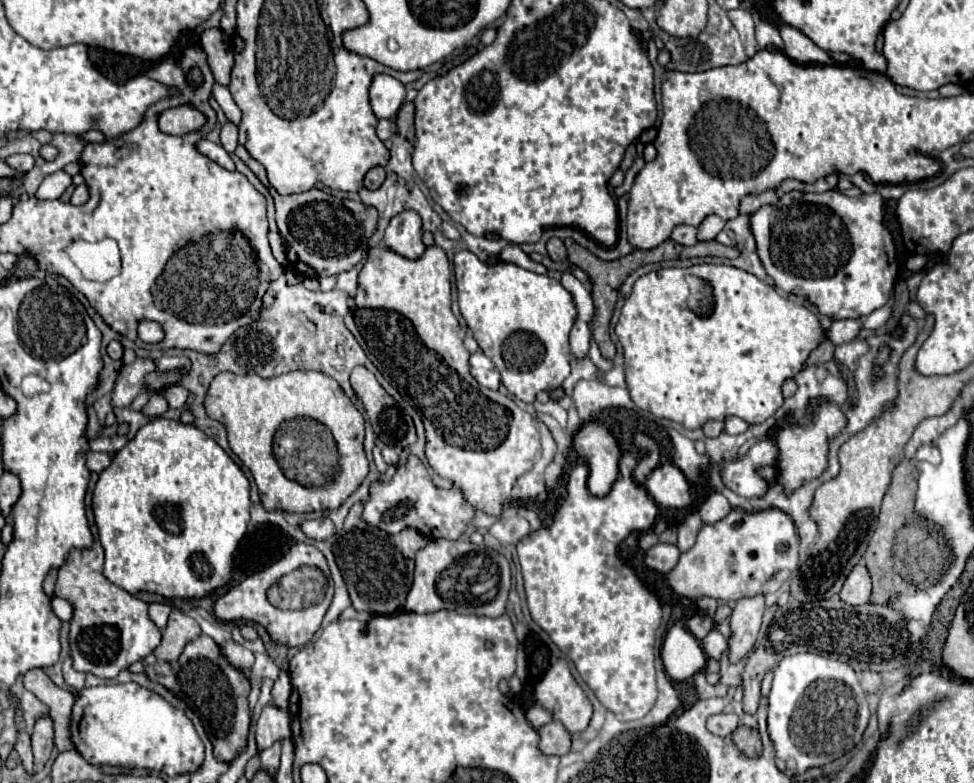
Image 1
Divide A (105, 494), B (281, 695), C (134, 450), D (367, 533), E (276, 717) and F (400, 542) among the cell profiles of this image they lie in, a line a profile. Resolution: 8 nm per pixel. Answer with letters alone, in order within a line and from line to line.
A C
B
D F
E

